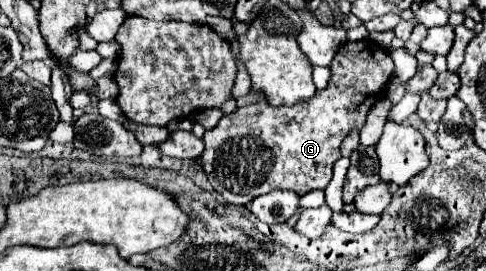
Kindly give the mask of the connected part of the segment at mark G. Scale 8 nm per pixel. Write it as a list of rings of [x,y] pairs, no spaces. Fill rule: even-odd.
[[[371,39],[347,41],[347,43],[337,51],[337,55],[335,55],[335,59],[331,61],[329,69],[331,69],[331,79],[329,79],[327,87],[321,89],[321,91],[315,91],[315,95],[313,95],[311,99],[307,99],[307,103],[295,103],[295,107],[269,107],[269,105],[263,103],[263,101],[251,103],[251,105],[247,105],[247,107],[237,107],[231,115],[223,115],[215,129],[205,131],[205,137],[203,137],[203,141],[205,141],[205,151],[203,151],[203,155],[201,155],[201,165],[203,165],[205,173],[207,173],[207,177],[209,177],[211,185],[213,185],[213,189],[215,189],[217,193],[221,193],[223,199],[225,199],[227,203],[233,203],[233,205],[247,205],[247,203],[253,201],[257,195],[263,195],[263,193],[269,193],[269,191],[275,191],[275,189],[291,189],[291,191],[295,191],[295,193],[299,193],[299,195],[305,195],[305,193],[309,193],[309,191],[313,191],[313,189],[325,189],[325,187],[329,185],[331,175],[333,175],[333,163],[341,157],[339,145],[343,143],[343,139],[345,139],[353,129],[357,129],[357,131],[363,129],[369,109],[375,105],[375,101],[379,101],[379,99],[383,97],[383,93],[385,93],[385,89],[387,89],[387,85],[389,85],[389,79],[391,79],[391,73],[393,73],[393,59],[391,59],[391,55],[387,53],[387,49],[383,51],[383,49],[381,49],[375,41],[371,41]]]

